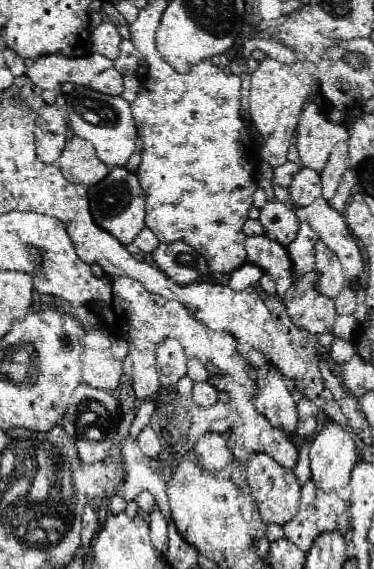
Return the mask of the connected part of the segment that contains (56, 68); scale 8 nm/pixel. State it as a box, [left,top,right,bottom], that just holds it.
[26,53,110,89]

